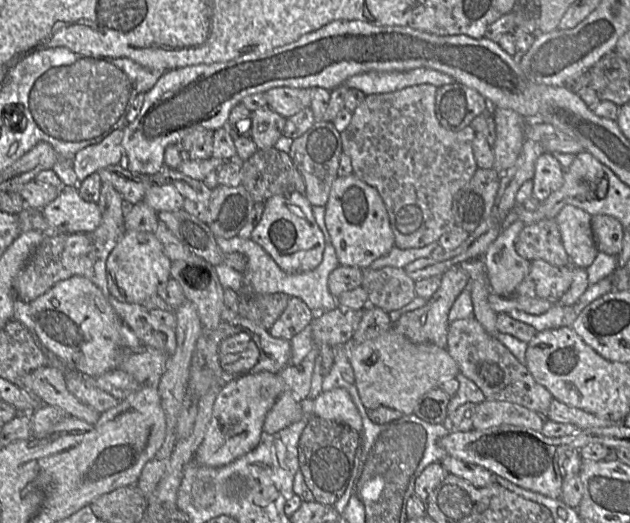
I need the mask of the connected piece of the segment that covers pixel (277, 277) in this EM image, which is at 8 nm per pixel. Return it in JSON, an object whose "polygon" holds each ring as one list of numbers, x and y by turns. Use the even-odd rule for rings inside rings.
{"polygon":[[237,236,232,238,215,237,217,245,224,255,241,253,248,258,247,266,242,271,244,283,242,284,240,294,245,292,259,294,285,293,288,296,300,298,315,315,333,310,337,307,336,297,328,288,328,277,330,273,340,265,331,242,325,244,322,261,317,267,307,272,291,274,283,271,274,259,250,238,244,239]]}

